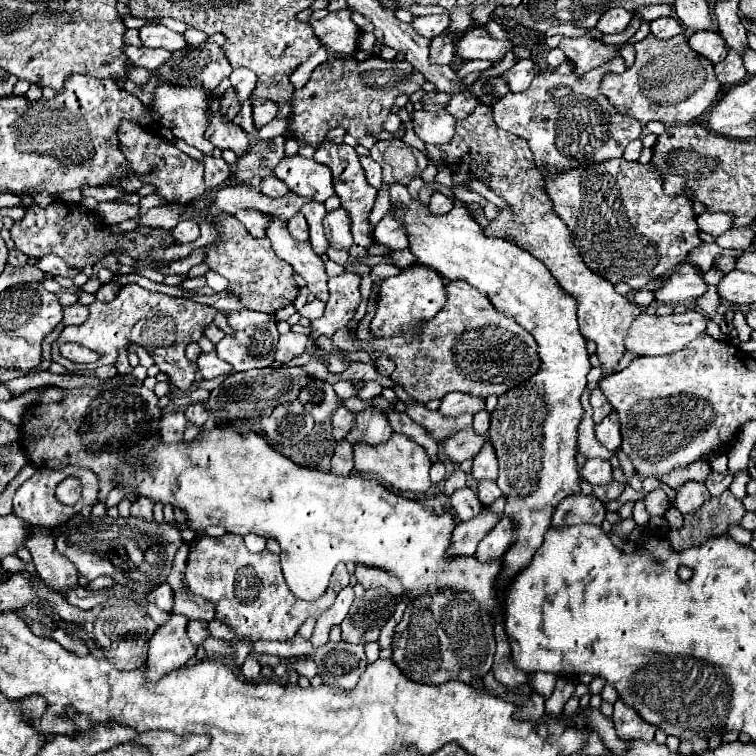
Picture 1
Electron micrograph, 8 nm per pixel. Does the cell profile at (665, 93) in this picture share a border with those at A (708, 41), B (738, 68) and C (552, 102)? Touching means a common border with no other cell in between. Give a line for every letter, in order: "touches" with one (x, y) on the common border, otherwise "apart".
A: touches (698, 53)
B: touches (716, 75)
C: touches (611, 102)

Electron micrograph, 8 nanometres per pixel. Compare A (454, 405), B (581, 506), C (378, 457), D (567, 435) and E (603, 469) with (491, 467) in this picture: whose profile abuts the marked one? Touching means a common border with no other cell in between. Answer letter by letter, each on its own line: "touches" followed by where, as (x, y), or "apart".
A: apart
B: apart
C: apart
D: touches (496, 457)
E: apart

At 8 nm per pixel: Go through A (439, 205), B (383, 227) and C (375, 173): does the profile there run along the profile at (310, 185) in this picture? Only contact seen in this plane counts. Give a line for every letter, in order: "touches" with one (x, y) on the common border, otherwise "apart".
A: apart
B: apart
C: apart

